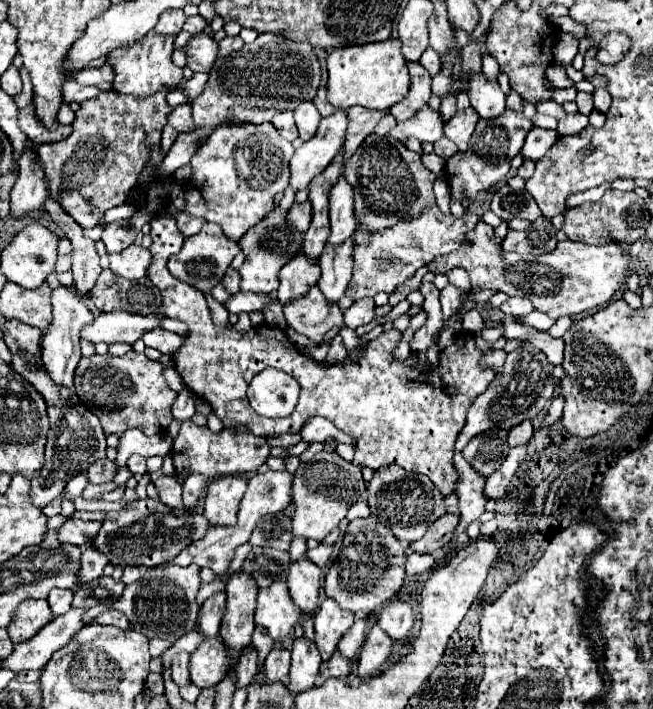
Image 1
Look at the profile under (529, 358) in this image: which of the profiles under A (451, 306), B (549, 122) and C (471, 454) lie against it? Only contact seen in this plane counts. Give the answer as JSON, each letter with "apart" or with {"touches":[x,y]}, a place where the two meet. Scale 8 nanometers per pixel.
{"A":"apart","B":"apart","C":{"touches":[481,433]}}

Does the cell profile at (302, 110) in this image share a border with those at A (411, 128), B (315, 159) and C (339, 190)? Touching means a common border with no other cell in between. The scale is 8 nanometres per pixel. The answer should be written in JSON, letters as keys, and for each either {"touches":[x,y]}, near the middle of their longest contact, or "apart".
{"A":"apart","B":{"touches":[316,131]},"C":"apart"}

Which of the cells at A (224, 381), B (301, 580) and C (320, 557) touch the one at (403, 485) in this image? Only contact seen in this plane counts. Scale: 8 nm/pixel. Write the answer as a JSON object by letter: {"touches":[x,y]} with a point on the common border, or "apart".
{"A":{"touches":[416,473]},"B":"apart","C":"apart"}

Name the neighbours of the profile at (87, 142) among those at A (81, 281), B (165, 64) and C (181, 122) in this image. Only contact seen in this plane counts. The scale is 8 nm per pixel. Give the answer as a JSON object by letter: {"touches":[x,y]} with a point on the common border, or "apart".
{"A":{"touches":[66,212]},"B":{"touches":[136,96]},"C":{"touches":[167,115]}}

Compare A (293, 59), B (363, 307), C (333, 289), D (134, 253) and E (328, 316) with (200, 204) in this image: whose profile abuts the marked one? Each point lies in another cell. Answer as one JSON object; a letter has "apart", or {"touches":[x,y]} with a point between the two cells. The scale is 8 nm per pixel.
{"A":{"touches":[241,123]},"B":"apart","C":"apart","D":"apart","E":"apart"}

